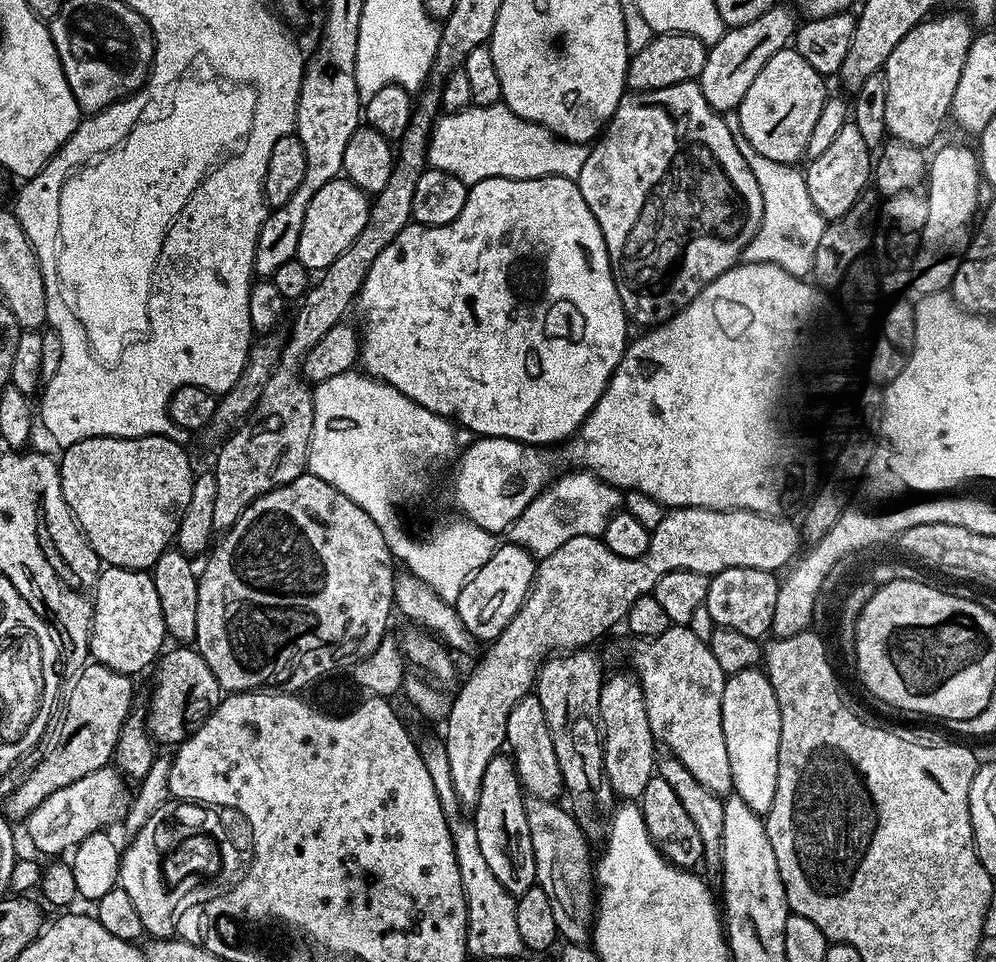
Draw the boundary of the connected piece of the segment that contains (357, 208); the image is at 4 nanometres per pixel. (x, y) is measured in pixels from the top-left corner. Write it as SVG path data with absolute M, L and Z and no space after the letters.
M337 178L326 182L314 198L310 198L310 206L306 206L306 218L302 222L302 235L298 237L296 259L310 270L323 270L342 254L362 234L368 217L369 193L364 192L357 184L347 178Z

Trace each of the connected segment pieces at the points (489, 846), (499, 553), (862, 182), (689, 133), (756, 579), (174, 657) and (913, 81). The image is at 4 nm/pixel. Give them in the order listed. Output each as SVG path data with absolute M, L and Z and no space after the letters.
M507 755L495 756L482 774L482 794L474 809L474 825L477 830L478 849L486 865L501 886L514 897L521 896L536 884L534 846L530 842L530 825L526 823L526 793L520 787L516 765Z
M504 542L497 547L496 552L462 586L462 594L458 594L455 602L458 618L466 626L466 630L477 641L491 642L506 630L506 626L518 614L522 602L532 591L532 579L536 576L538 560L523 544L519 542Z
M845 122L828 149L818 154L818 158L808 160L806 166L806 190L810 190L810 198L818 214L822 214L825 221L831 222L842 218L842 214L846 214L846 210L850 210L850 206L854 206L854 202L858 202L858 198L864 195L869 187L874 167L874 152L866 146L858 126Z
M695 80L678 82L674 86L666 86L662 90L649 92L629 91L621 100L616 113L609 120L602 135L589 147L586 166L582 166L582 174L578 181L582 190L582 198L586 198L586 206L590 206L590 214L598 222L602 230L602 238L606 242L606 250L612 267L614 286L618 290L618 298L622 298L624 313L633 325L655 326L665 324L672 316L685 308L689 302L714 278L726 274L735 264L741 263L744 251L754 238L758 226L762 222L762 190L754 174L750 174L750 166L746 166L746 158L742 158L736 145L737 137L732 136L732 128L725 117L706 102L699 83Z
M727 568L709 579L704 607L710 610L710 618L717 628L738 630L738 634L746 634L746 638L760 640L772 631L779 589L780 580L775 572L753 568Z
M176 646L173 652L167 652L159 657L154 668L156 689L152 692L152 701L146 704L146 727L153 741L179 746L220 707L222 689L214 678L214 670L206 666L206 658L202 658L195 647Z
M933 15L921 20L914 26L914 30L910 30L910 34L906 34L906 38L902 38L902 42L898 42L898 46L894 46L894 54L890 54L890 58L884 63L882 71L886 78L886 126L891 139L922 149L927 149L928 144L937 143L936 135L943 130L944 119L947 121L952 111L954 89L958 87L962 66L966 66L966 54L974 35L973 21L967 15L959 15Z

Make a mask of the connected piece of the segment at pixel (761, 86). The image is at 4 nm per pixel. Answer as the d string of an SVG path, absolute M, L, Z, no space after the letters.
M795 47L778 50L778 54L774 54L774 58L766 62L766 66L762 66L762 74L754 78L750 90L746 90L746 98L742 98L740 103L738 117L740 116L740 128L744 131L741 132L743 139L748 140L750 146L758 150L758 154L774 158L774 162L796 164L799 156L803 157L807 153L814 122L818 122L818 114L822 114L822 106L826 99L824 84L825 77L816 72L814 66L810 66L810 62L806 62L806 58L802 58L802 54L796 52Z

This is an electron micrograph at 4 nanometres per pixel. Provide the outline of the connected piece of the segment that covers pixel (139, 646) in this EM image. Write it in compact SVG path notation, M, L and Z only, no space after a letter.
M105 567L96 577L92 598L92 629L88 635L91 659L110 670L135 677L136 672L151 669L157 663L165 647L164 640L162 602L158 602L158 590L154 590L151 575L144 570Z

